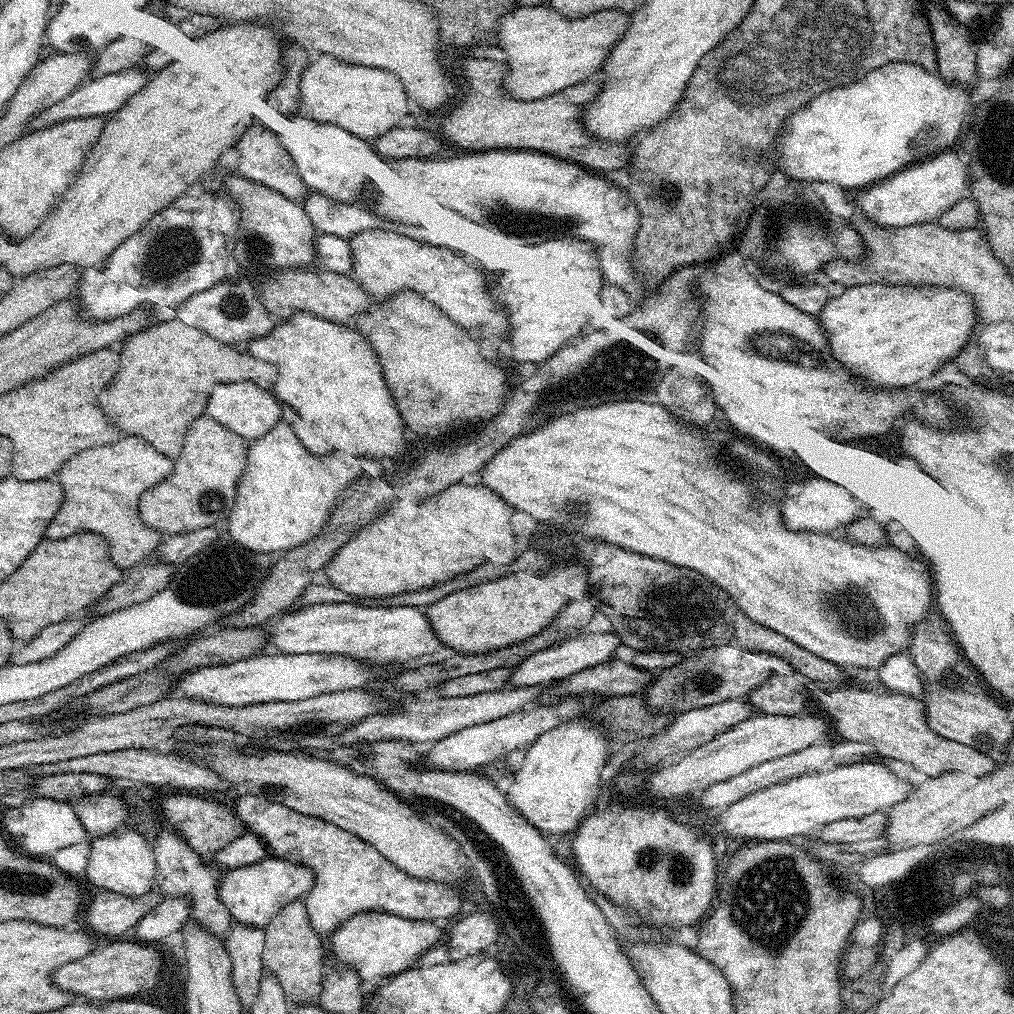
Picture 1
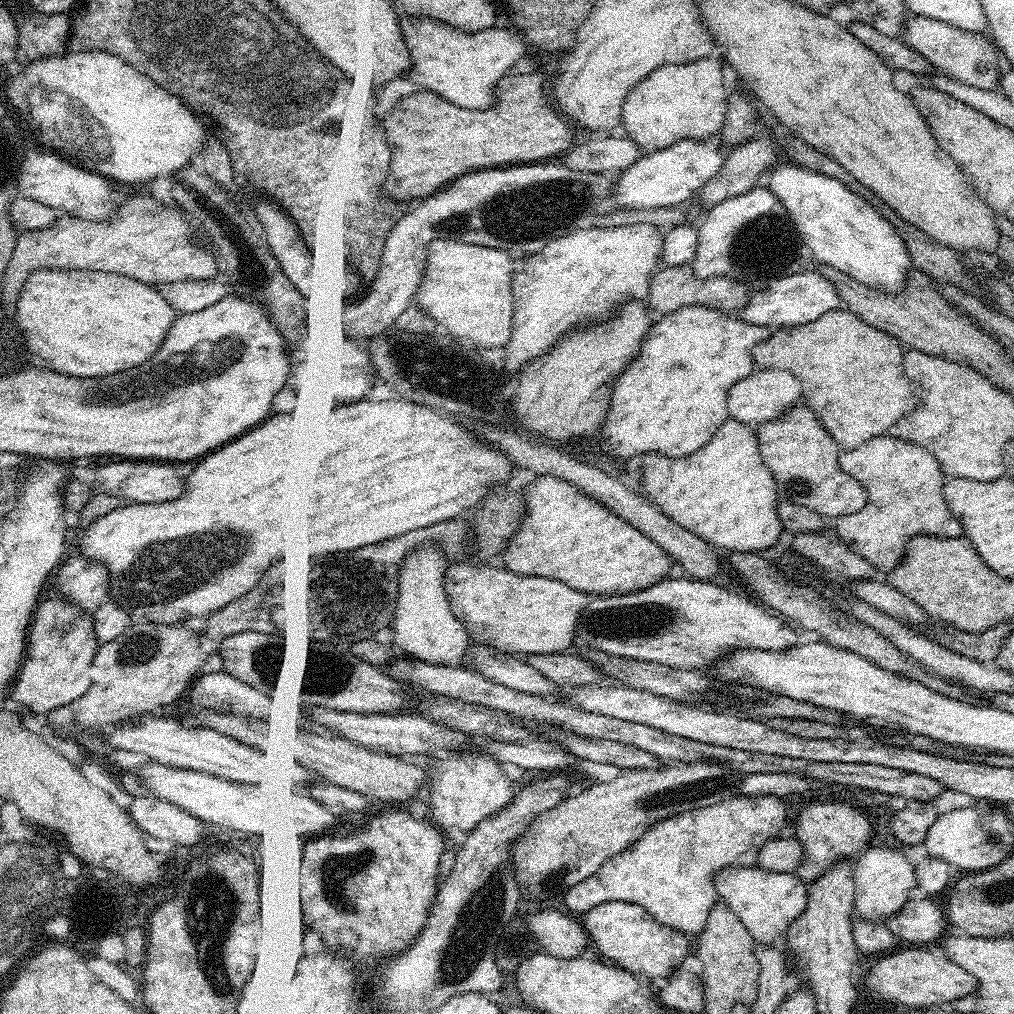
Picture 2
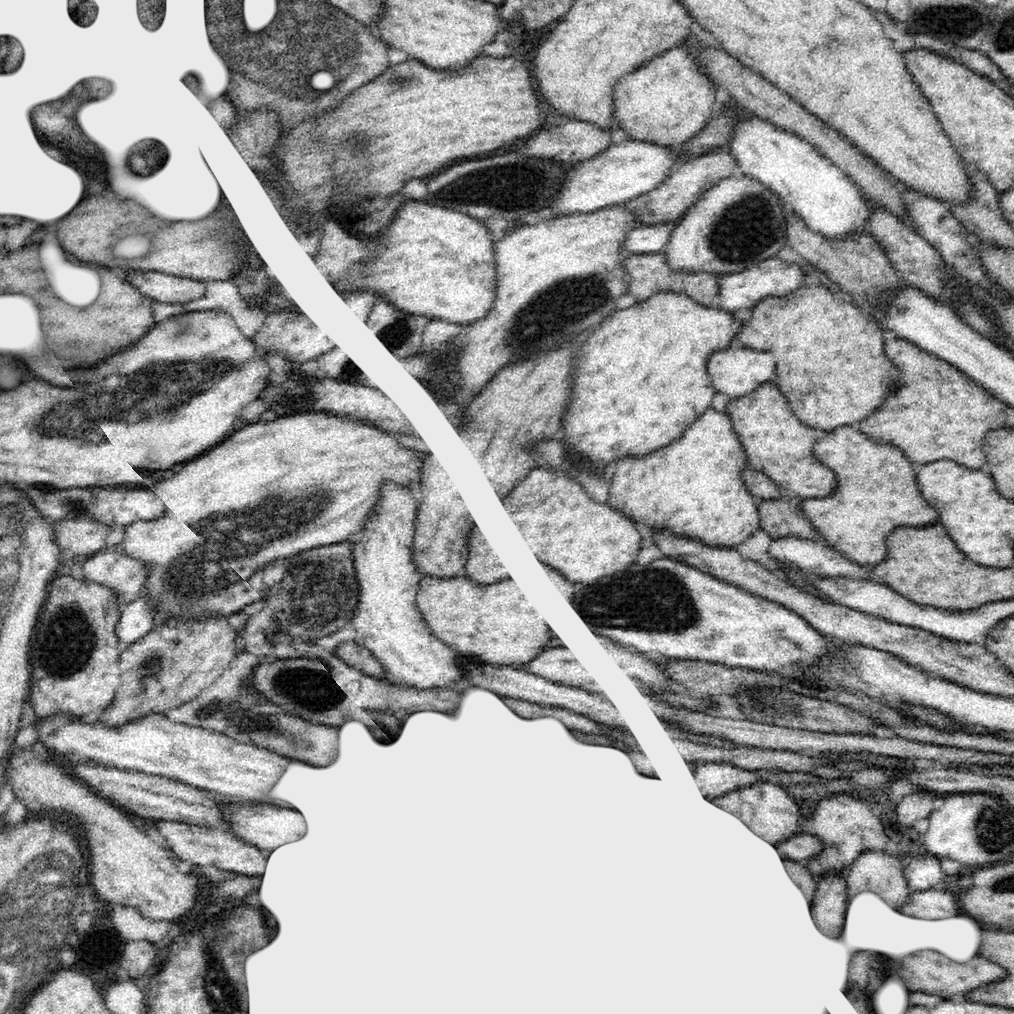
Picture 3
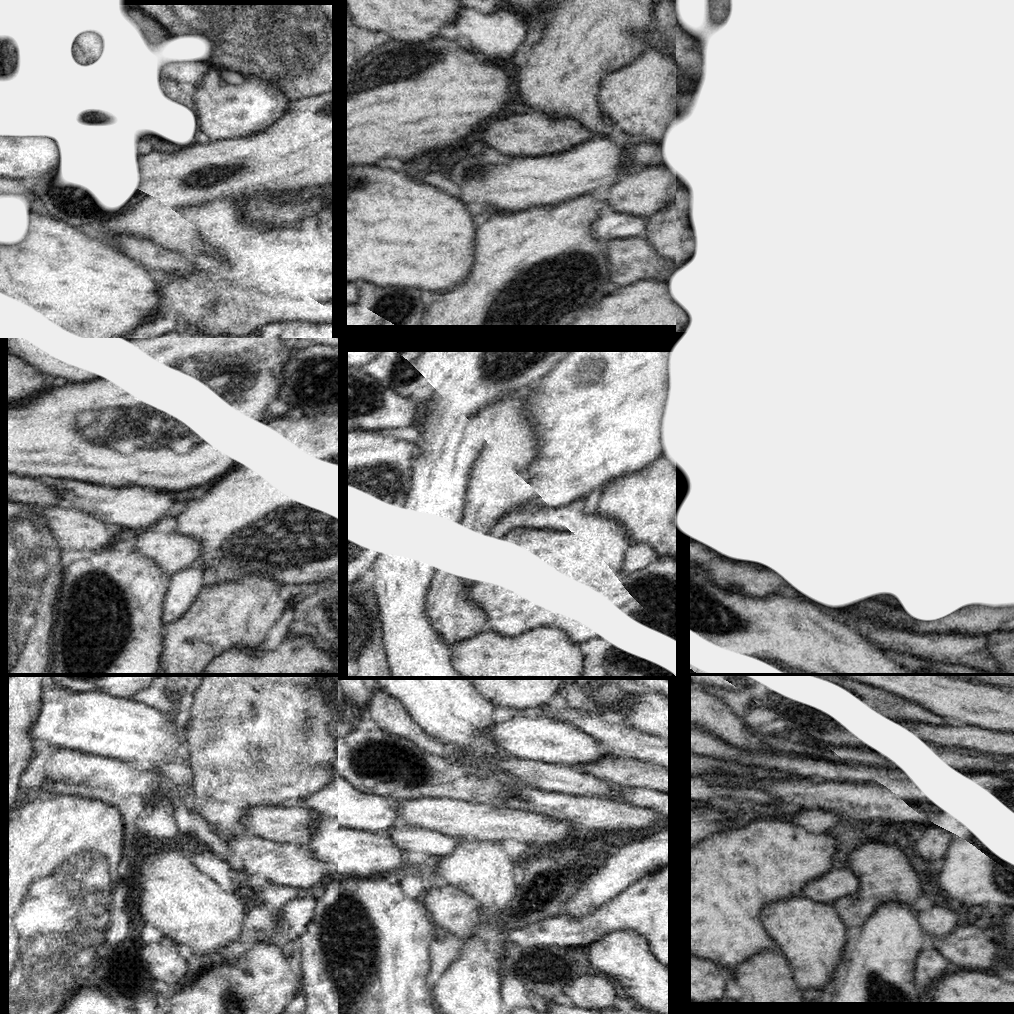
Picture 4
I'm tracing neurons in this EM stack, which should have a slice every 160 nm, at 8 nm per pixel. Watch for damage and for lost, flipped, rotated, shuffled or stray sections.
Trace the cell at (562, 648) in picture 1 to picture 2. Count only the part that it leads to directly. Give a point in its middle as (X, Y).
(499, 667)

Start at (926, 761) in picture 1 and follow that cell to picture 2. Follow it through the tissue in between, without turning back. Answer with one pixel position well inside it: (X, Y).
(144, 667)

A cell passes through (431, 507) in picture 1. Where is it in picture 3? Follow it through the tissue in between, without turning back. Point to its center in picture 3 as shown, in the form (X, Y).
(547, 517)

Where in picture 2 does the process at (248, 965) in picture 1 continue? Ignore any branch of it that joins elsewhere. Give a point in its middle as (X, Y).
(771, 988)

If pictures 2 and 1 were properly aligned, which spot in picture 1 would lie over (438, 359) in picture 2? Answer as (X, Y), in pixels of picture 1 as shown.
(598, 365)

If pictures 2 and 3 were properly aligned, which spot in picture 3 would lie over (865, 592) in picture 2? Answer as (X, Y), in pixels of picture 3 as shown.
(851, 576)

